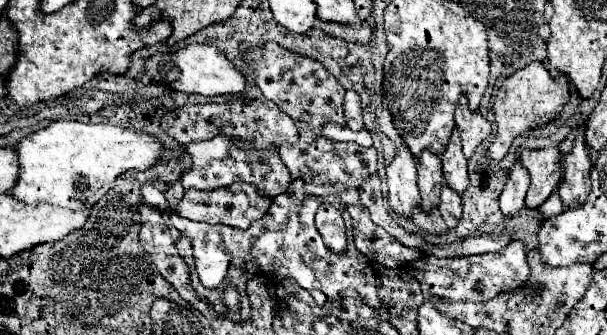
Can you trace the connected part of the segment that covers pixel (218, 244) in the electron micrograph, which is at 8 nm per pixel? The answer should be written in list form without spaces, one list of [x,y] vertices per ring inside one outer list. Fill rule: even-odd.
[[[294,180],[290,188],[276,196],[272,200],[272,206],[264,214],[264,218],[256,220],[248,230],[236,230],[232,226],[224,224],[204,224],[204,222],[194,222],[188,218],[182,218],[180,214],[170,214],[170,222],[180,230],[182,236],[188,236],[192,242],[194,250],[194,262],[196,262],[196,272],[200,276],[200,282],[222,282],[222,266],[228,266],[232,258],[242,258],[250,260],[256,258],[260,270],[266,274],[274,274],[276,278],[292,278],[302,286],[304,290],[310,292],[310,296],[316,300],[316,304],[326,304],[328,300],[340,300],[342,292],[348,288],[354,288],[364,304],[370,308],[382,310],[390,308],[384,306],[382,300],[378,298],[375,271],[368,257],[358,251],[354,245],[352,234],[352,218],[346,214],[346,210],[340,204],[340,198],[336,196],[308,196],[302,188],[302,180]],[[320,204],[332,204],[342,216],[346,226],[346,236],[348,246],[342,254],[330,252],[316,226],[314,226],[314,214]]]

